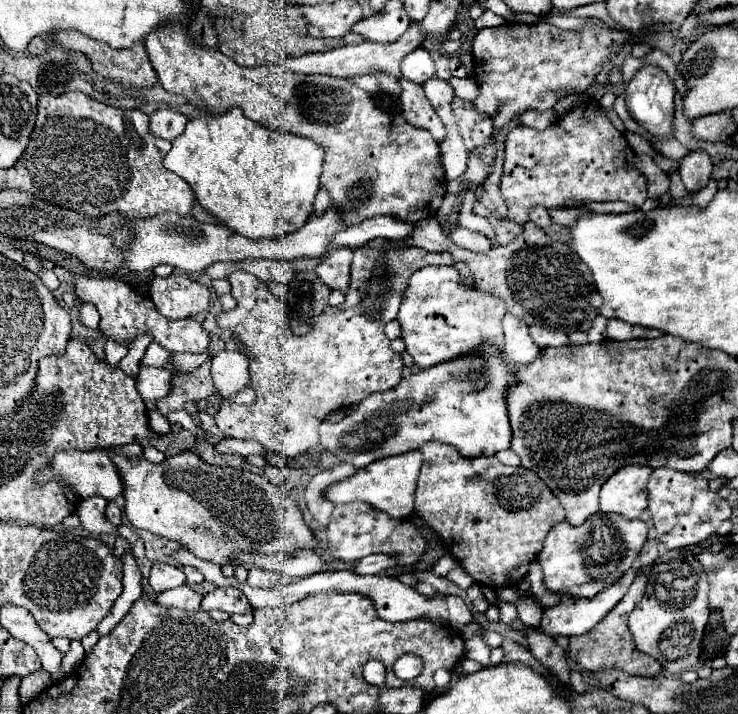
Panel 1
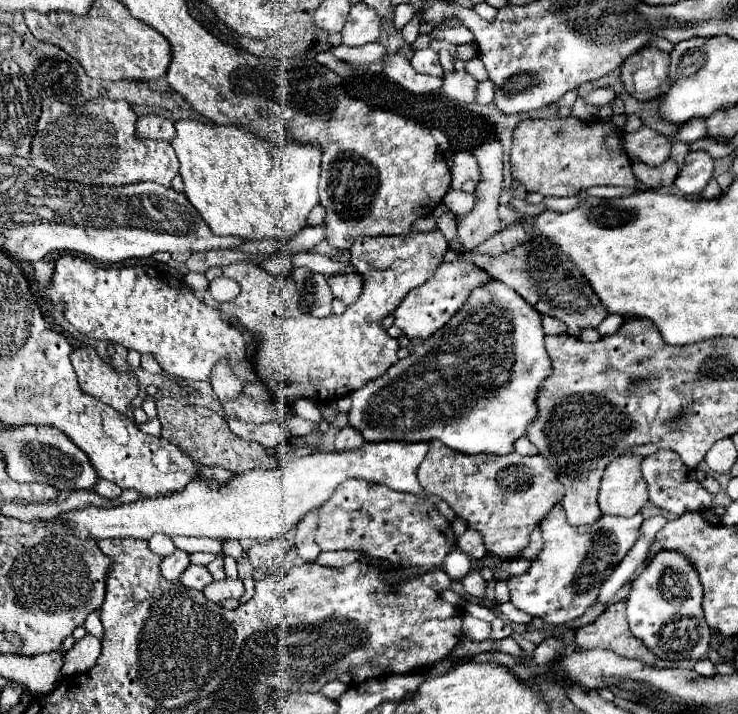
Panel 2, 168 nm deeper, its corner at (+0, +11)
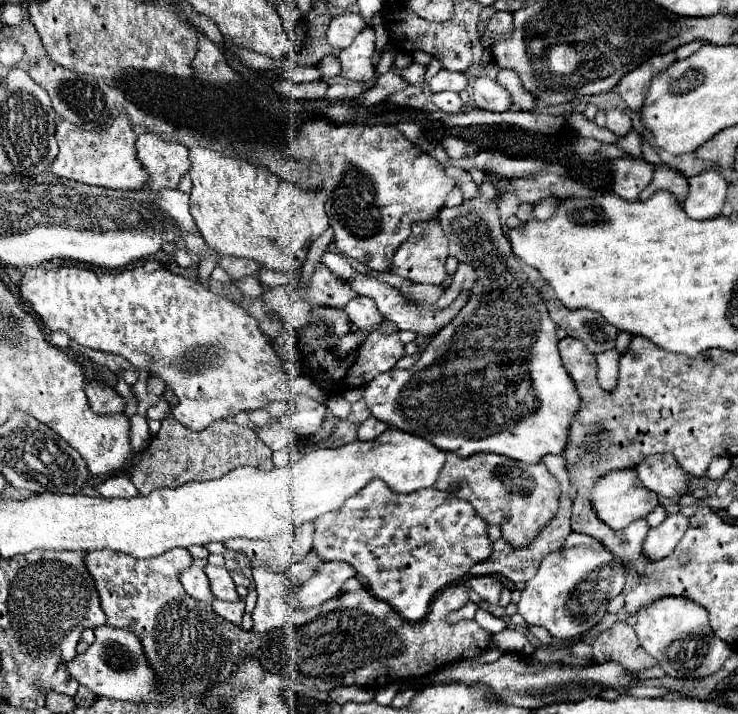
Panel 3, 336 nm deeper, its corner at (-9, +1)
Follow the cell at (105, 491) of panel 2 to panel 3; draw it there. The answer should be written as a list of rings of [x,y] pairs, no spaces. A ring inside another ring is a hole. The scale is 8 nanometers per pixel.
[[[119,475],[119,477],[111,477],[107,481],[103,481],[99,487],[97,487],[99,495],[105,497],[105,499],[113,499],[113,497],[123,497],[123,499],[133,499],[139,495],[137,487],[131,483],[129,477],[125,475]]]

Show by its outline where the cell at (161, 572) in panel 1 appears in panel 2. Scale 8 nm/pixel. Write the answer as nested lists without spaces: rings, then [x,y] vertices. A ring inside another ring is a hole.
[[[176,549],[172,555],[164,557],[160,569],[162,569],[162,575],[170,581],[178,581],[180,575],[186,571],[186,567],[190,565],[190,555],[186,551],[180,551]]]

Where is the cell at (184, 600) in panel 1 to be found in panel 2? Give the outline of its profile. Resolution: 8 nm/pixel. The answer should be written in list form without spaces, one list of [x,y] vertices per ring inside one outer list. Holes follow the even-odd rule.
[[[190,565],[182,577],[180,577],[180,583],[190,587],[190,589],[196,589],[196,591],[202,591],[206,585],[210,585],[214,581],[214,577],[210,575],[210,571],[202,565]]]

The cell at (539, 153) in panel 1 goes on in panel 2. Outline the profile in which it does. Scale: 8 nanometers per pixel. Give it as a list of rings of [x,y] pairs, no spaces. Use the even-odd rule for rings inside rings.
[[[566,117],[566,119],[528,119],[524,123],[520,123],[514,131],[514,143],[512,143],[512,175],[532,193],[542,193],[542,195],[554,195],[554,197],[560,197],[560,195],[576,195],[580,189],[588,189],[588,187],[594,187],[594,185],[616,185],[616,187],[634,187],[636,181],[634,181],[634,173],[632,173],[632,167],[630,167],[630,159],[622,153],[622,147],[618,147],[620,143],[620,137],[622,133],[612,125],[612,121],[594,121],[590,125],[584,125],[580,123],[576,117]]]

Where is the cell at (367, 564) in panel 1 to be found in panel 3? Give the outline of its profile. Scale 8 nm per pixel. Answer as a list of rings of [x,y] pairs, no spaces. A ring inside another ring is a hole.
[[[327,561],[323,563],[321,571],[301,585],[297,593],[289,597],[291,607],[315,607],[325,603],[327,599],[333,599],[341,593],[341,585],[355,577],[355,569],[343,561]]]

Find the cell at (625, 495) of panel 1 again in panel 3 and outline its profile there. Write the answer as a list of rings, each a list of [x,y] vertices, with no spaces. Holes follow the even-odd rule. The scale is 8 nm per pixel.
[[[621,469],[611,471],[595,483],[591,491],[591,503],[601,521],[605,521],[611,529],[623,529],[633,521],[645,519],[659,505],[659,497],[653,491],[647,491],[639,479],[635,479],[635,469]]]

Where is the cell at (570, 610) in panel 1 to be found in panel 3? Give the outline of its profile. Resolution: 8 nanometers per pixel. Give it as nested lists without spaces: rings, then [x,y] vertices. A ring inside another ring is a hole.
[[[669,515],[659,527],[651,529],[643,541],[643,557],[647,561],[659,561],[671,555],[679,539],[685,535],[689,519],[679,515]]]

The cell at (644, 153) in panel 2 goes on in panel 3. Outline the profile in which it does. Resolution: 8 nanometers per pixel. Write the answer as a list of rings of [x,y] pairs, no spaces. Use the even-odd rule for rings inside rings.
[[[619,157],[611,159],[611,173],[615,177],[613,191],[627,201],[635,201],[639,193],[653,179],[655,167],[647,163],[643,157]]]

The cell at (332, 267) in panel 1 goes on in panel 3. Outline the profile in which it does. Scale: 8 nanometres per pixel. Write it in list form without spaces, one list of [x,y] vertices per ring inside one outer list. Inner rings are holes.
[[[367,297],[351,299],[347,303],[347,307],[343,307],[343,309],[349,315],[349,321],[353,325],[357,325],[359,329],[375,329],[383,321],[383,317],[379,315],[379,311],[375,307],[375,301],[367,299]]]

